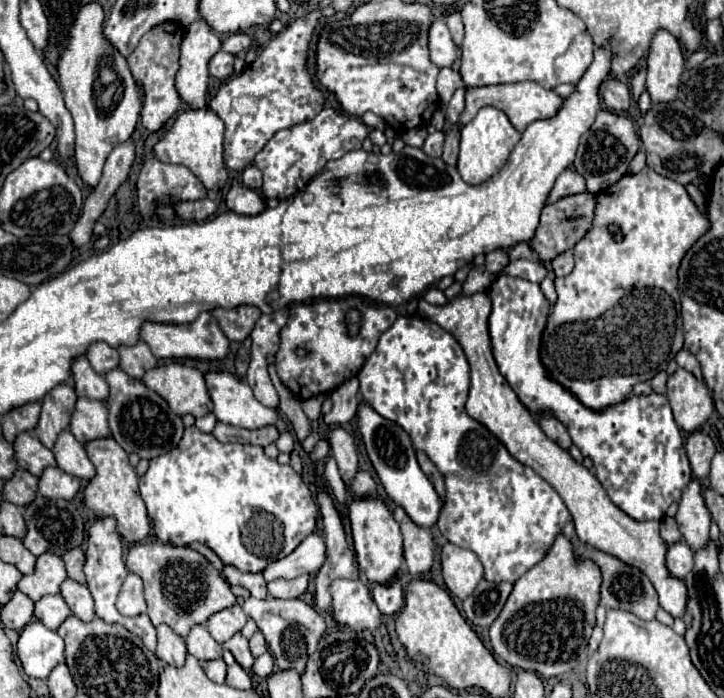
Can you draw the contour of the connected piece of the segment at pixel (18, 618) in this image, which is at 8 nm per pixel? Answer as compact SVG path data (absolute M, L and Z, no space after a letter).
M15 591L13 599L5 607L1 607L3 625L9 629L21 631L33 619L33 609L35 609L35 603L25 593Z

